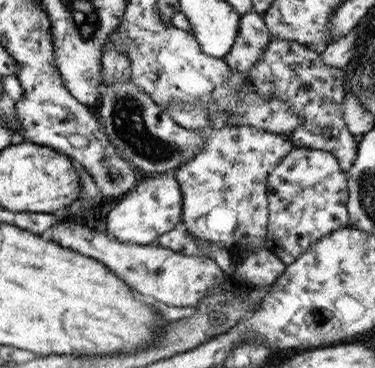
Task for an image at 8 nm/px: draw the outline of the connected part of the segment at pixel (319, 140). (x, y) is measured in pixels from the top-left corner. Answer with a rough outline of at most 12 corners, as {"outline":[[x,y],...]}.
{"outline":[[269,38],[255,90],[294,108],[294,147],[328,151],[344,174],[358,138],[340,102],[347,72]]}

